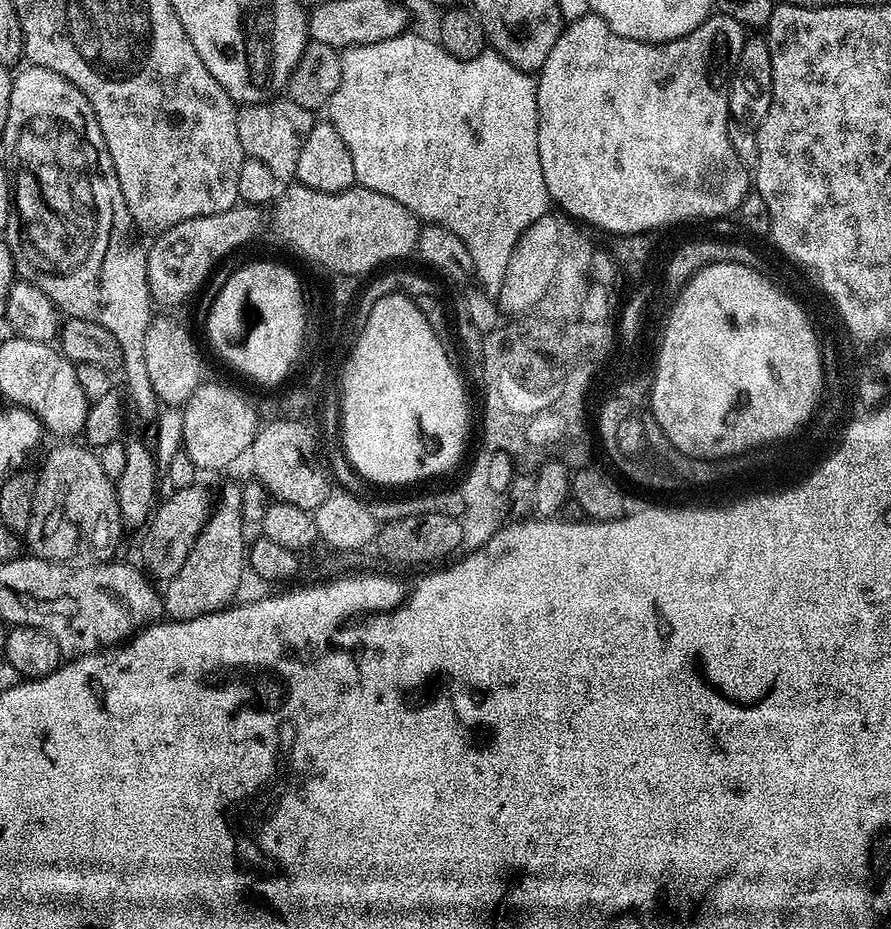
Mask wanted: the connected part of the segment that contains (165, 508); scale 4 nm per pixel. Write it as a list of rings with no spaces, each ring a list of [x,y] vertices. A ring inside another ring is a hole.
[[[200,486],[178,488],[171,494],[173,496],[169,500],[159,501],[146,525],[148,533],[140,544],[140,556],[145,564],[143,567],[147,575],[156,582],[172,580],[174,574],[182,570],[182,562],[186,562],[186,554],[192,549],[196,535],[204,528],[210,511],[210,496],[208,500]]]

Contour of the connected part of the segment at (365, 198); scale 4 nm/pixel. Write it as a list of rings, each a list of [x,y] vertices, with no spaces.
[[[296,182],[288,190],[281,191],[273,205],[274,224],[281,240],[294,248],[304,257],[344,278],[359,278],[378,267],[380,264],[412,256],[417,244],[420,229],[419,220],[401,203],[379,194],[378,191],[353,186],[346,191],[324,192],[310,190],[309,187]]]

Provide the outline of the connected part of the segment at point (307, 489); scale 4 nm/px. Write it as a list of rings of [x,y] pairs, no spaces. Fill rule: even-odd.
[[[269,420],[257,431],[250,449],[252,473],[260,485],[268,491],[273,501],[315,513],[322,502],[326,502],[330,491],[330,476],[320,465],[316,453],[316,440],[304,420]],[[325,472],[325,473],[324,473]]]

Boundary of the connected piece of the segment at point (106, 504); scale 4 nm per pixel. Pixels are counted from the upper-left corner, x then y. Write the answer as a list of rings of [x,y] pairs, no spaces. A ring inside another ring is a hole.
[[[76,442],[57,444],[38,468],[34,510],[26,533],[27,551],[39,560],[54,560],[57,564],[111,561],[122,529],[116,485],[106,478],[93,449]]]

